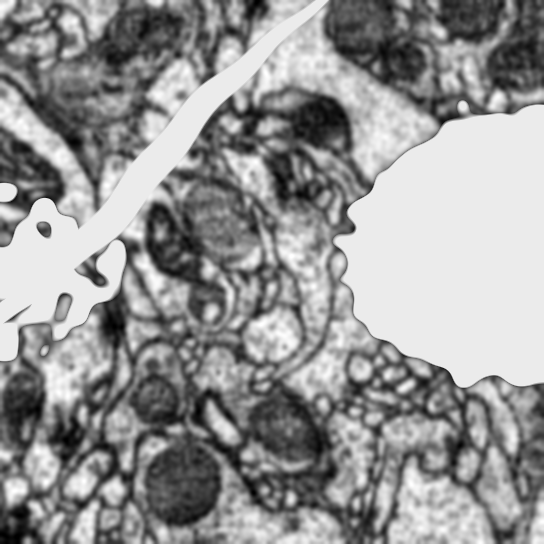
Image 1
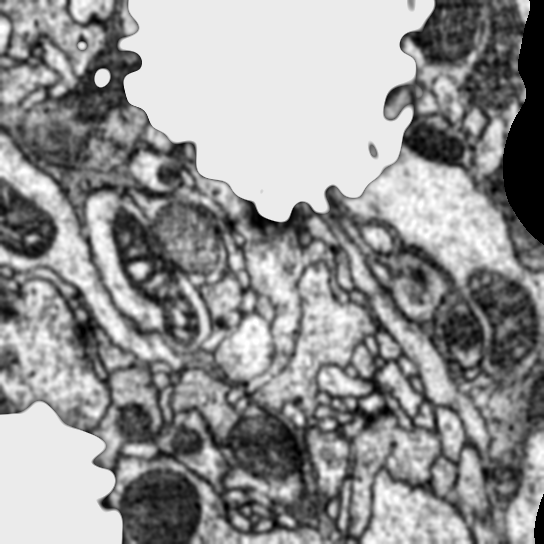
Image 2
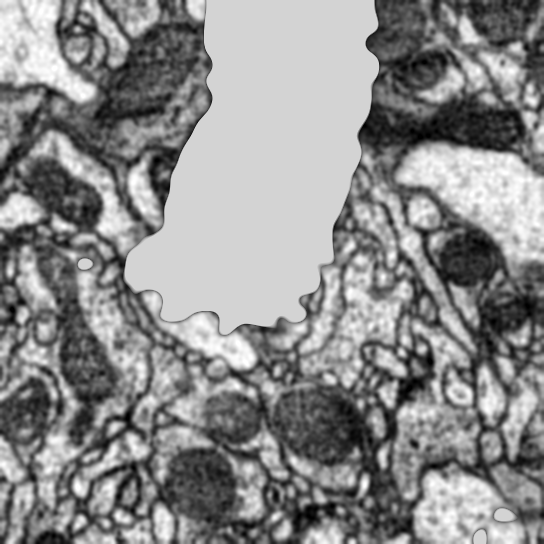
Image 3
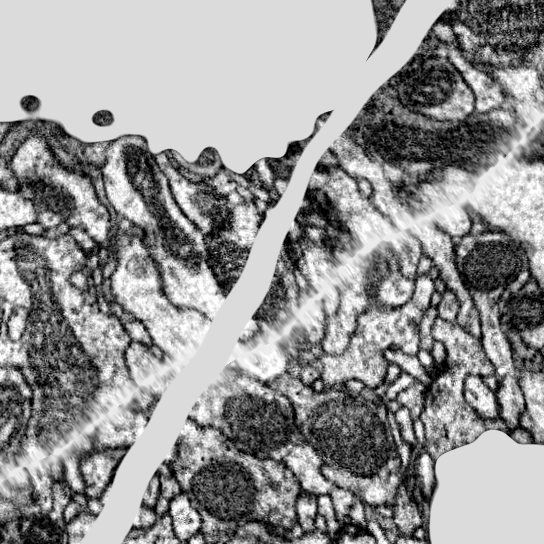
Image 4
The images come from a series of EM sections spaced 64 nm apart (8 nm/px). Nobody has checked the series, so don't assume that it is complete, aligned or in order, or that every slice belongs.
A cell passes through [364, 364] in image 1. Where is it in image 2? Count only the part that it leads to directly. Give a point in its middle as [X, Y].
[332, 380]

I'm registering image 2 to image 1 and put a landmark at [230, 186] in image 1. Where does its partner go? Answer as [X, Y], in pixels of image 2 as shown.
[199, 203]

